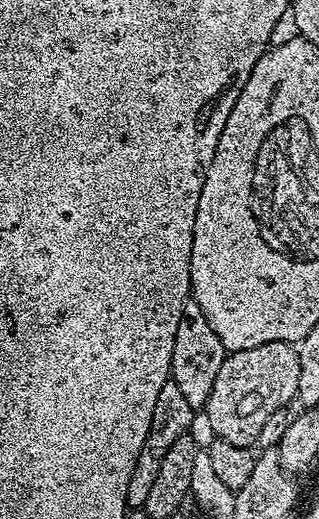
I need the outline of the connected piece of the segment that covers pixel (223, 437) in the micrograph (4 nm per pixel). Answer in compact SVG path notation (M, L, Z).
M286 341L266 343L262 347L254 347L250 351L228 353L222 363L222 371L218 371L218 379L214 379L214 391L210 391L210 399L206 406L208 425L216 432L215 436L221 441L240 447L252 449L255 441L261 440L267 423L277 416L279 409L284 409L292 400L297 400L300 388L300 358L295 344Z

